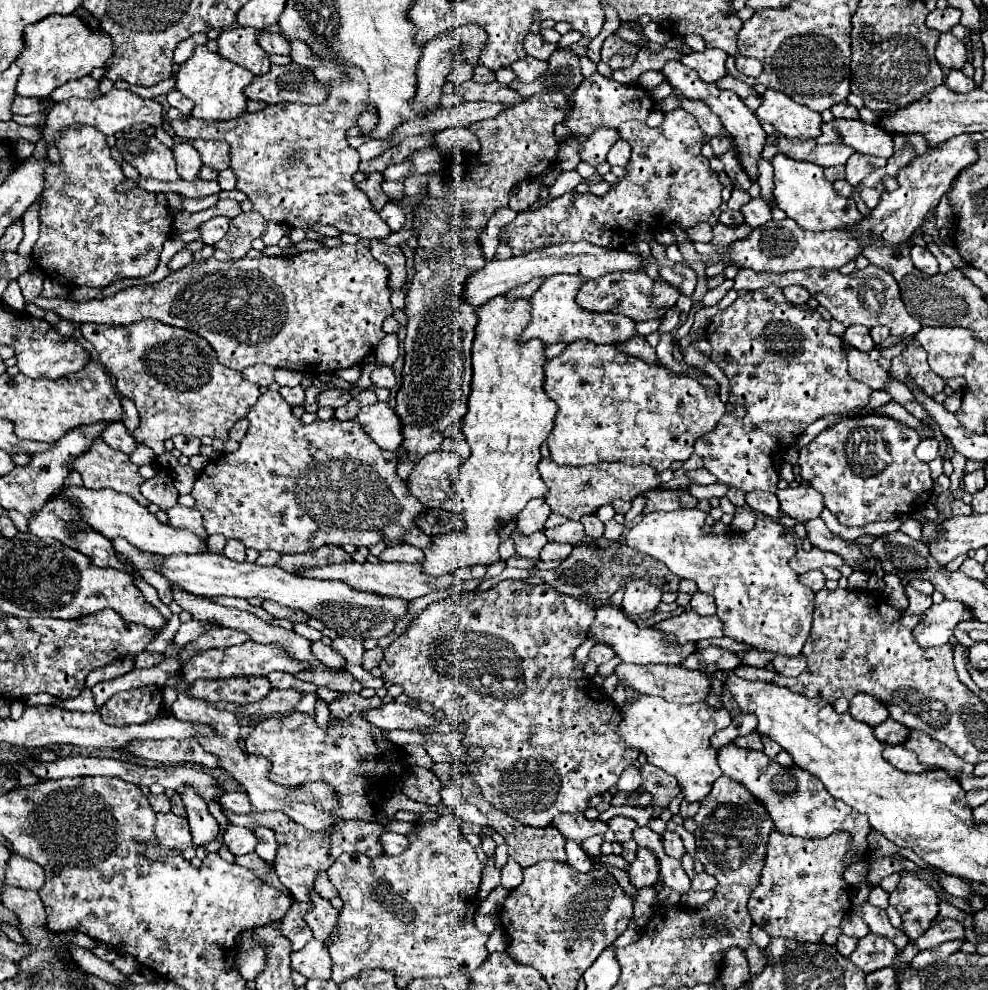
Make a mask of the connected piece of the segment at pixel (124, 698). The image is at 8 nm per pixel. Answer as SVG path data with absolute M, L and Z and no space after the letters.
M142 686L114 694L102 708L100 716L112 726L144 724L164 712L162 690L156 686Z

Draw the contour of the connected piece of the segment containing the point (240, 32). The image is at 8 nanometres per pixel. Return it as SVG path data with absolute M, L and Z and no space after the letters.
M224 28L216 38L216 44L222 58L250 70L254 76L270 70L268 54L256 44L256 30L252 28Z

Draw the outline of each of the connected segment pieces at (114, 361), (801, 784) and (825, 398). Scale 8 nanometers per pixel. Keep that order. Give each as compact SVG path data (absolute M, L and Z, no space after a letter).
M146 318L128 326L108 326L108 324L80 324L82 336L96 348L100 362L116 378L116 388L128 396L140 414L140 426L134 438L154 450L154 454L164 454L164 442L176 434L182 436L210 436L228 442L228 432L236 420L244 418L248 410L260 396L260 388L242 378L238 370L222 366L216 358L212 346L194 332L184 328L168 326L158 320Z
M734 744L720 748L718 764L726 776L740 782L760 804L764 804L764 808L772 816L774 828L780 834L800 836L800 838L824 838L834 832L848 832L852 838L852 848L850 848L852 858L846 864L852 866L870 854L868 842L866 842L866 836L870 832L868 818L856 812L854 808L850 808L848 804L832 798L824 788L824 784L810 772L802 770L800 766L792 764L786 768L776 760L770 760L762 752L742 750L742 748L736 748Z
M778 286L760 288L738 296L736 302L718 312L708 328L706 340L712 344L712 362L722 368L722 372L730 380L730 404L742 404L748 414L744 418L736 418L734 414L724 414L720 424L712 432L706 432L696 442L694 452L704 458L704 468L708 468L718 482L740 488L744 492L764 490L776 492L778 474L774 468L774 456L788 448L812 422L824 418L828 414L842 414L852 408L862 408L870 402L872 388L858 382L848 372L846 348L844 340L830 334L828 322L806 304L796 308L788 304L782 290Z

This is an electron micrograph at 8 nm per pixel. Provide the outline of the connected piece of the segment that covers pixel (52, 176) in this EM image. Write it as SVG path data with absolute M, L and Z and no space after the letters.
M68 126L56 138L60 150L60 164L48 160L44 168L44 190L40 198L40 236L32 248L32 262L50 280L62 286L90 286L106 288L112 282L124 278L144 278L158 266L162 244L172 238L172 218L166 206L160 206L152 192L142 188L116 192L116 184L122 184L126 176L120 164L110 156L106 136L92 126Z

